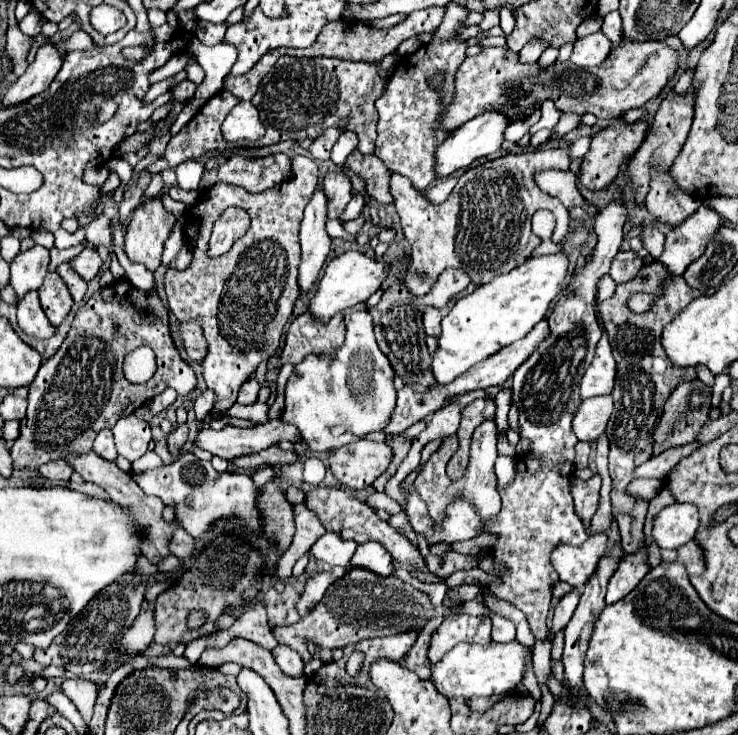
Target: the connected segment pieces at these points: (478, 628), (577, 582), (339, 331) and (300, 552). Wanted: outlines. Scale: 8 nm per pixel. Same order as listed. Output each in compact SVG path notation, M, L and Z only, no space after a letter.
M468 614L448 616L442 622L442 626L432 634L428 646L430 664L436 664L458 642L476 642L476 644L490 642L492 640L490 628L492 628L490 616L468 616Z
M592 534L580 546L558 544L558 548L554 548L550 554L550 562L562 582L568 582L570 586L578 588L586 584L586 580L594 574L602 552L606 552L606 544L606 534Z
M314 314L298 316L288 332L282 348L280 364L298 364L308 354L334 354L344 340L344 318L334 314L330 322L320 322Z
M304 504L294 506L294 520L296 520L296 534L294 540L290 544L290 548L282 554L280 564L276 574L280 578L290 578L292 576L292 566L294 562L304 556L308 552L308 548L326 534L326 530L322 528L322 524L316 520L316 516L304 508Z

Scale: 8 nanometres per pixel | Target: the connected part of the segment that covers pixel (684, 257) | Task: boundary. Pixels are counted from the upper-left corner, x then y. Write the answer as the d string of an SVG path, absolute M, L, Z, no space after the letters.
M700 206L688 220L666 234L664 252L656 262L660 262L670 276L680 276L690 262L702 256L716 228L720 228L720 216L714 210Z

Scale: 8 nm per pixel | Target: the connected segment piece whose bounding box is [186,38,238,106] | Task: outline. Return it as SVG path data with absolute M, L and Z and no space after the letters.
M196 38L190 42L190 48L186 48L186 52L194 52L198 58L198 64L204 68L206 78L202 82L202 86L198 86L194 98L190 100L196 106L202 106L210 94L214 96L218 90L222 90L222 82L224 78L230 74L230 68L236 62L238 50L232 44L218 44L218 46L204 46L200 44Z

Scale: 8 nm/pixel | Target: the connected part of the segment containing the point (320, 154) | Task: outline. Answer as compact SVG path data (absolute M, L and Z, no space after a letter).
M328 128L326 132L322 132L322 136L318 136L308 148L310 158L314 158L314 160L328 160L330 152L332 152L332 146L338 140L340 134L342 134L342 130L338 130L338 128Z

